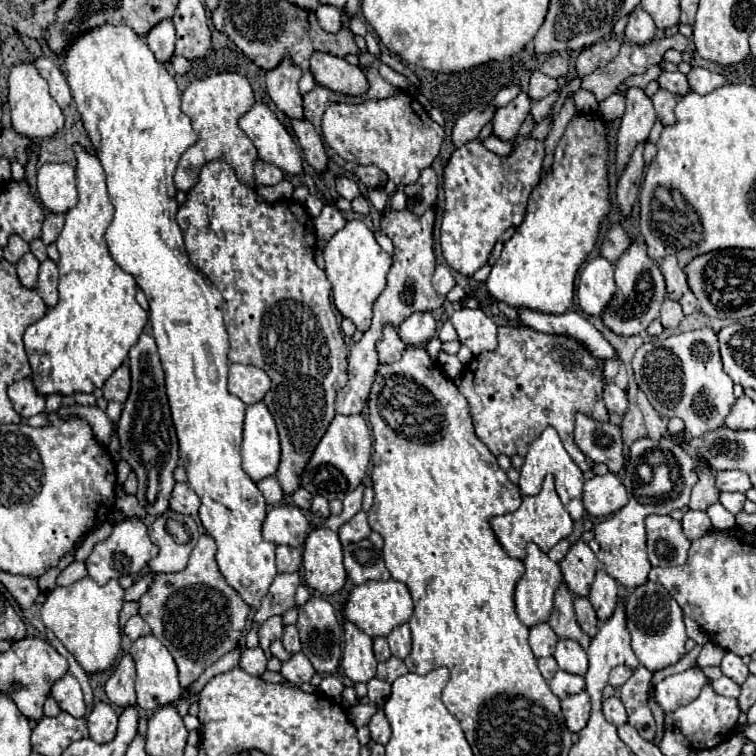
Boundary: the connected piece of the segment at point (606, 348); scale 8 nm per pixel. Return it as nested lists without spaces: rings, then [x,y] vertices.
[[[518,308],[518,316],[524,326],[530,326],[536,332],[564,334],[580,340],[598,358],[614,356],[614,348],[606,342],[606,338],[586,318],[582,318],[574,310],[568,310],[564,314],[546,314],[530,308]]]

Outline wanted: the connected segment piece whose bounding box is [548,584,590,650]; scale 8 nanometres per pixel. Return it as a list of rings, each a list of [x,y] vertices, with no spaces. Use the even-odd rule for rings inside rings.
[[[566,584],[558,586],[556,590],[556,600],[554,600],[554,612],[550,616],[550,628],[558,634],[558,638],[568,638],[568,640],[576,640],[584,650],[590,644],[590,638],[584,636],[584,632],[580,630],[576,616],[574,616],[574,606],[572,606],[572,594],[568,592]]]

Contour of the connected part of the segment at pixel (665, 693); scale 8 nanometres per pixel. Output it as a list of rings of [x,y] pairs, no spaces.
[[[690,668],[682,674],[672,674],[658,682],[654,698],[664,712],[676,712],[676,708],[696,700],[706,682],[708,678],[698,668]]]

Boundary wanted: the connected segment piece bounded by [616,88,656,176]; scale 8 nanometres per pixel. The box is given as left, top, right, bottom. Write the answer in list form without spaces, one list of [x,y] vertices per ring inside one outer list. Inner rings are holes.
[[[630,88],[626,92],[626,112],[618,130],[618,152],[616,152],[616,170],[622,174],[634,146],[646,142],[648,134],[656,122],[656,112],[650,96],[642,88]]]

